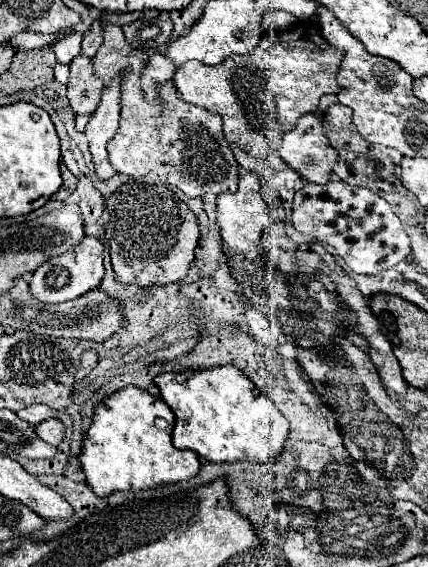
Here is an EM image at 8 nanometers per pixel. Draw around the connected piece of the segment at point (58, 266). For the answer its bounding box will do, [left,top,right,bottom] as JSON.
[30,236,104,304]

